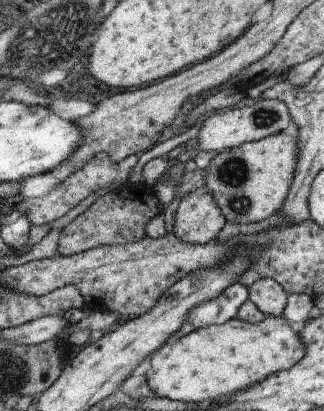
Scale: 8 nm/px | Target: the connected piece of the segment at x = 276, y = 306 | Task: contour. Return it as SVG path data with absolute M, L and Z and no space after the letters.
M259 279L248 287L249 300L251 300L261 313L279 317L283 315L287 307L288 294L273 279Z

